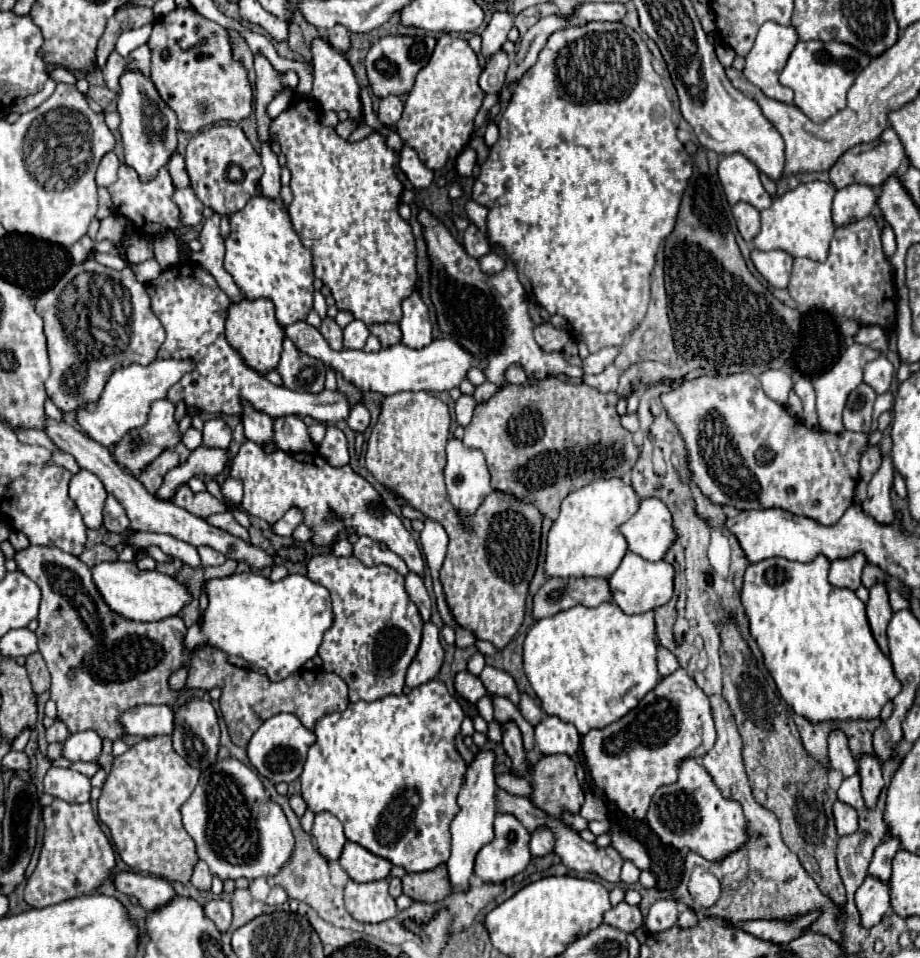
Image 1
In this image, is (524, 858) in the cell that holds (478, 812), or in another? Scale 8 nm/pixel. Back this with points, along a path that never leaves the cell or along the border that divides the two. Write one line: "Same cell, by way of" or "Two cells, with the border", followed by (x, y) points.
Two cells, with the border (474, 878), (475, 859), (478, 852), (486, 844), (494, 840), (494, 820), (497, 814)

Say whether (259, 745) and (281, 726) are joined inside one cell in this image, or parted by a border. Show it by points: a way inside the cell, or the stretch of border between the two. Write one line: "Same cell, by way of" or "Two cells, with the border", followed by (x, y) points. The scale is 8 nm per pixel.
Same cell, by way of (268, 737)

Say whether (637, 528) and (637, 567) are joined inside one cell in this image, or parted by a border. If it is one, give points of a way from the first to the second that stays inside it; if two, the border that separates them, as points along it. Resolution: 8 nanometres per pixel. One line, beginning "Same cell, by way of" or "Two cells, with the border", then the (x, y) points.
Two cells, with the border (628, 551), (634, 552), (634, 554), (638, 554), (638, 556), (650, 562), (664, 559)

